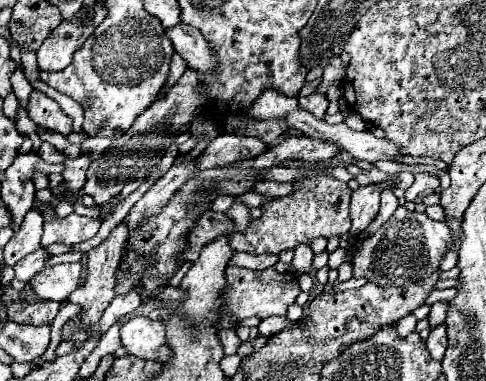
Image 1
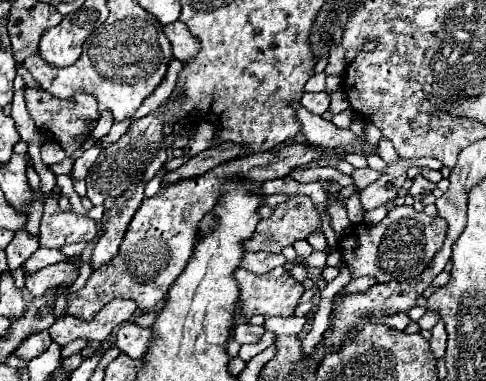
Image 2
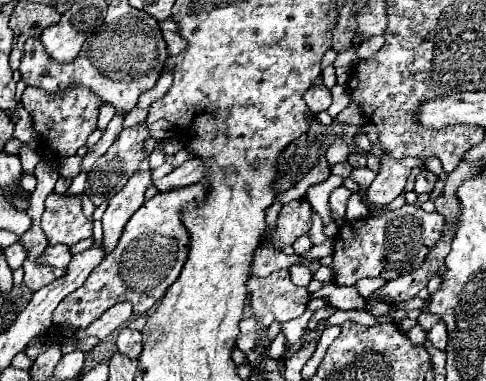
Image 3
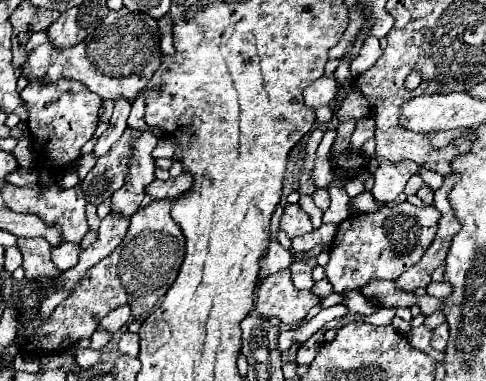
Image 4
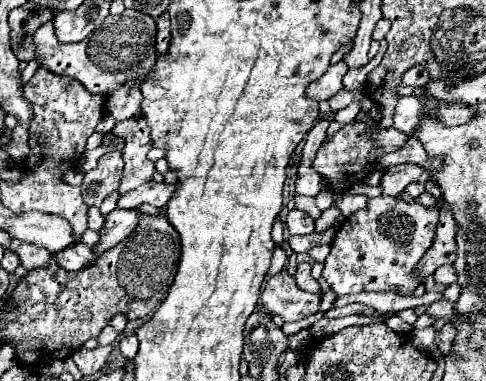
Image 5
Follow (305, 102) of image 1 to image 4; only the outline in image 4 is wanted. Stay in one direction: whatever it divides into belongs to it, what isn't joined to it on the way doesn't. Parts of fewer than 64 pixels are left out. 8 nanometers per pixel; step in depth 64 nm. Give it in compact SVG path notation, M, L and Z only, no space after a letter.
M322 76L320 80L316 80L314 84L310 84L304 90L304 102L312 110L316 110L320 106L330 106L330 102L334 98L336 98L336 80L334 78Z

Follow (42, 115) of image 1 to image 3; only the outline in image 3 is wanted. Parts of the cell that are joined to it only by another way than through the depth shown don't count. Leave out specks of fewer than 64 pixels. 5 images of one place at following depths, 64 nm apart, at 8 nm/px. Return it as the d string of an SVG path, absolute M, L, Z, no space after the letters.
M26 86L22 94L24 108L32 114L34 130L46 140L46 144L58 152L76 152L86 144L86 138L96 130L98 108L102 100L85 87L73 86L62 92L62 96L50 96L40 88Z

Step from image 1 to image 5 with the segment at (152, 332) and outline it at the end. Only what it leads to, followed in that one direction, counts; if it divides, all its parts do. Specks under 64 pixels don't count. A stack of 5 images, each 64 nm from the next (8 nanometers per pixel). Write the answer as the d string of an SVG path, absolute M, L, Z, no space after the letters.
M124 336L120 340L120 352L124 358L134 358L136 352L138 352L139 341L136 336Z

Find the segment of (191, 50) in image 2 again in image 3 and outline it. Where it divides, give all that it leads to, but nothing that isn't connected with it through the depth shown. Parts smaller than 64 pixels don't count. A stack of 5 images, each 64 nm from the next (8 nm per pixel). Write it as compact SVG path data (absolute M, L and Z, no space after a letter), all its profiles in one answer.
M174 20L162 22L160 28L162 28L162 36L164 36L166 44L168 44L170 56L178 56L180 52L184 52L184 50L188 48L188 42L186 42L186 40L180 36L180 32L176 30L176 22L174 22Z

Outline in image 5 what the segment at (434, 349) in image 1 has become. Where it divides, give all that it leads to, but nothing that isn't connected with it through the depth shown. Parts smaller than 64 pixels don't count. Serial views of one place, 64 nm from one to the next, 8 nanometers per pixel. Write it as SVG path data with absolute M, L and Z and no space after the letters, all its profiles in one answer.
M444 324L444 328L436 334L436 346L446 354L448 348L452 346L452 336L456 336L456 332L452 332L450 324Z

